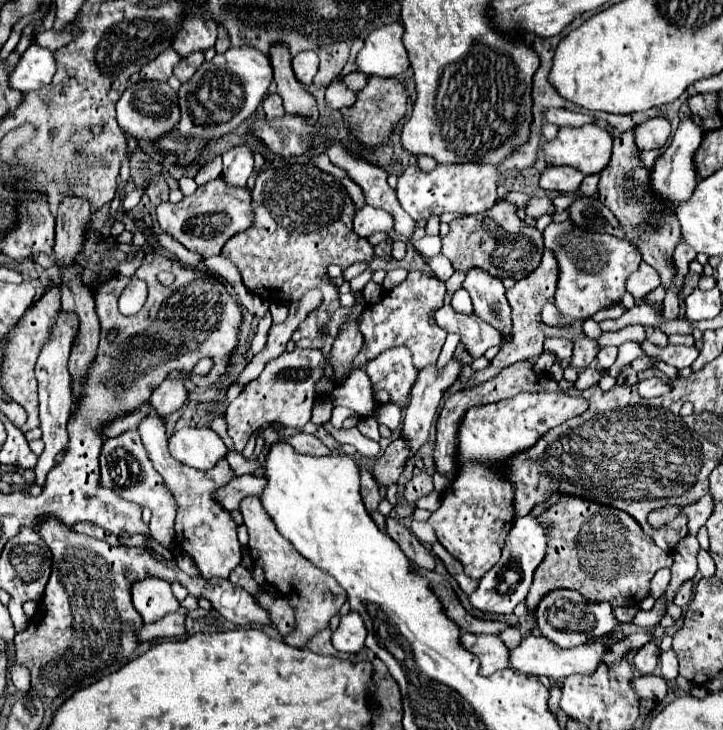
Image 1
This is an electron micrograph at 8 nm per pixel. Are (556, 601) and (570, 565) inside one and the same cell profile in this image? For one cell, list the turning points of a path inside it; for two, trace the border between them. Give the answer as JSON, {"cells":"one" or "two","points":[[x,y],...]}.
{"cells":"two","points":[[534,617],[535,608],[539,605],[540,599],[546,593],[559,588],[579,591],[586,599],[593,602],[608,602],[613,610]]}

